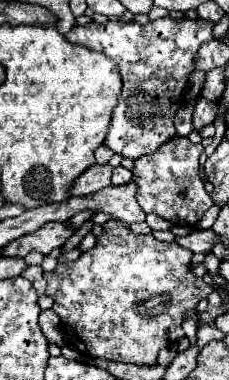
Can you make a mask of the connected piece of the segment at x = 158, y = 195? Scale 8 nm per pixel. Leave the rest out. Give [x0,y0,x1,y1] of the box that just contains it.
[133,137,213,227]

